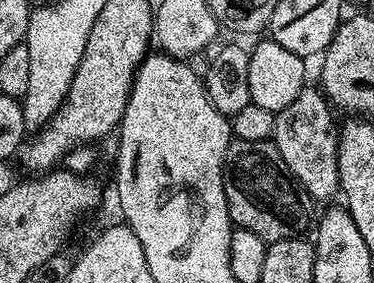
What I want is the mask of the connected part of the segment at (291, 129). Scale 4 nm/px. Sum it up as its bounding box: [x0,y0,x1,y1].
[272,84,339,202]

